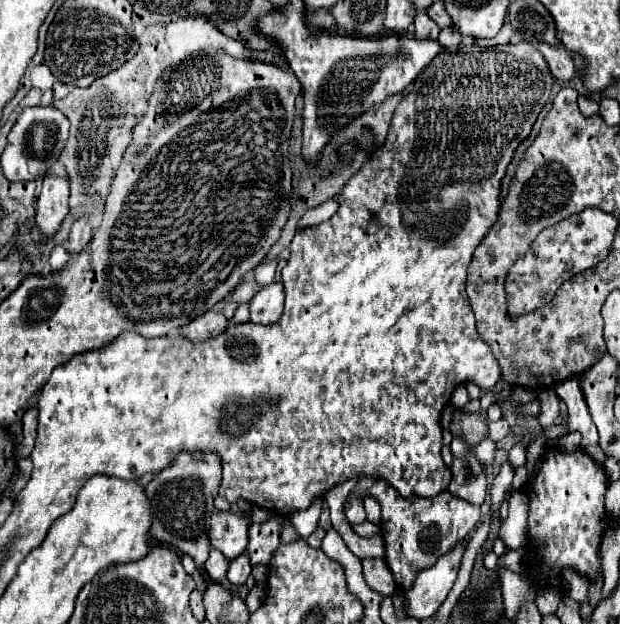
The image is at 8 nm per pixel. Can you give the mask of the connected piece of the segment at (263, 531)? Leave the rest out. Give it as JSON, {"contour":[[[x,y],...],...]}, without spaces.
{"contour":[[[270,518],[260,526],[250,526],[248,558],[250,564],[268,564],[268,556],[280,546],[280,518]]]}

